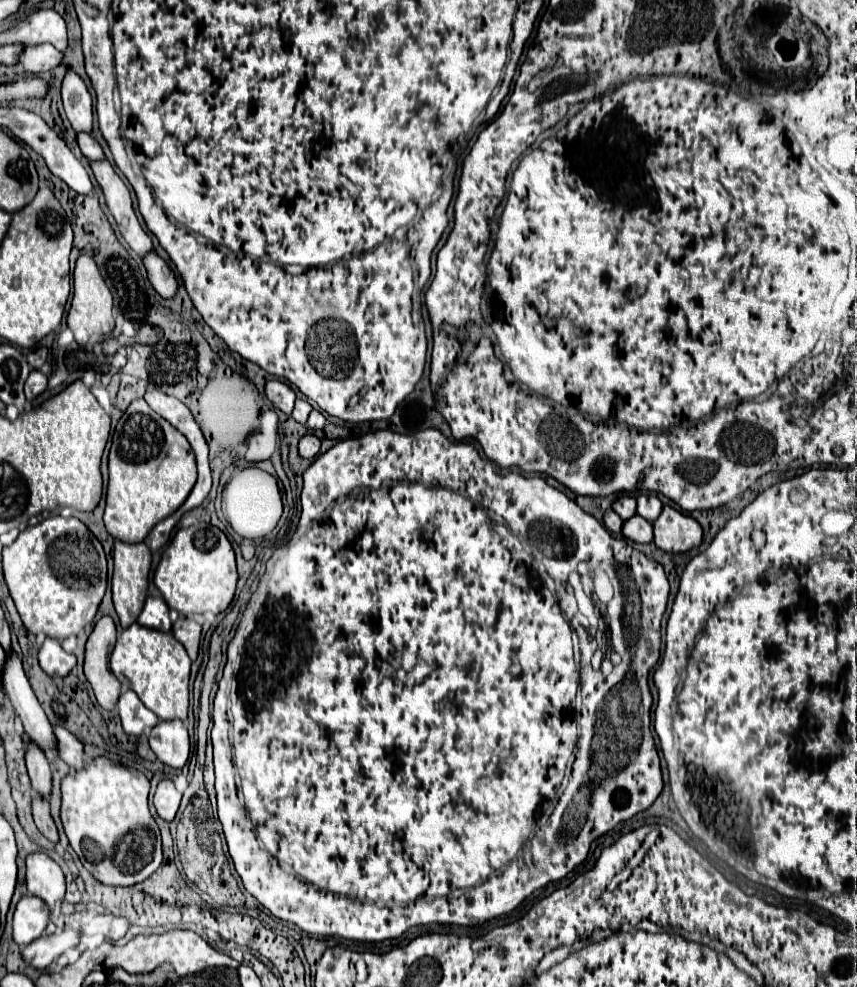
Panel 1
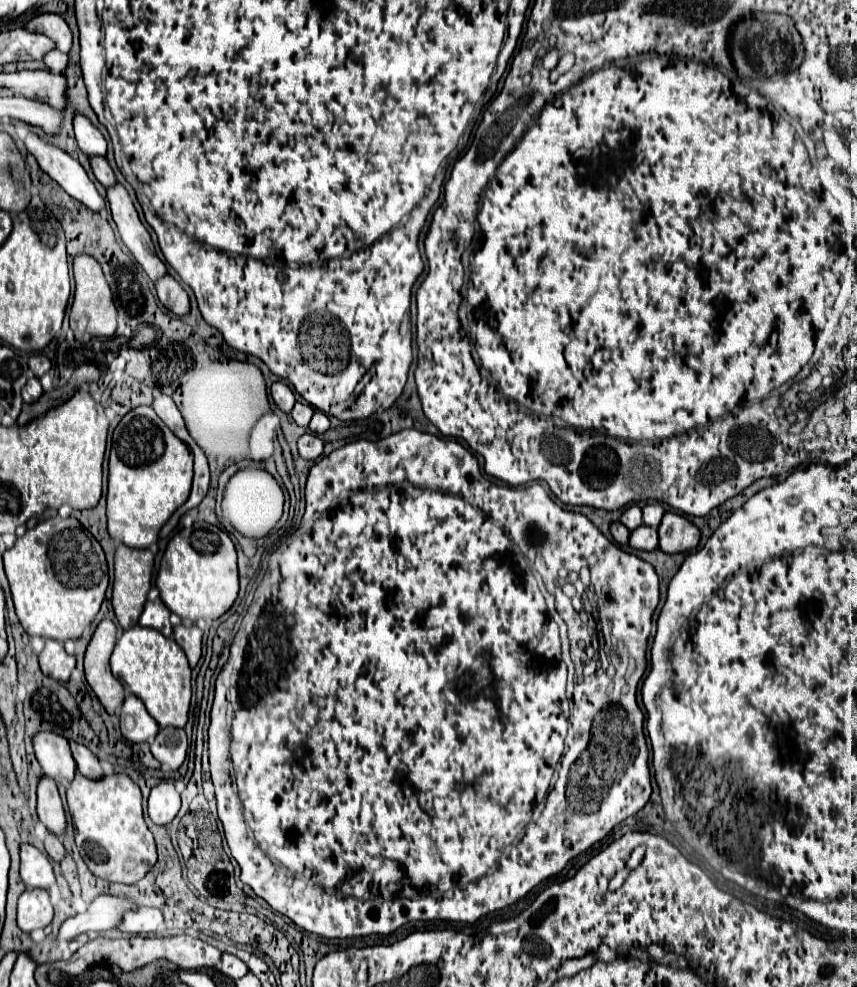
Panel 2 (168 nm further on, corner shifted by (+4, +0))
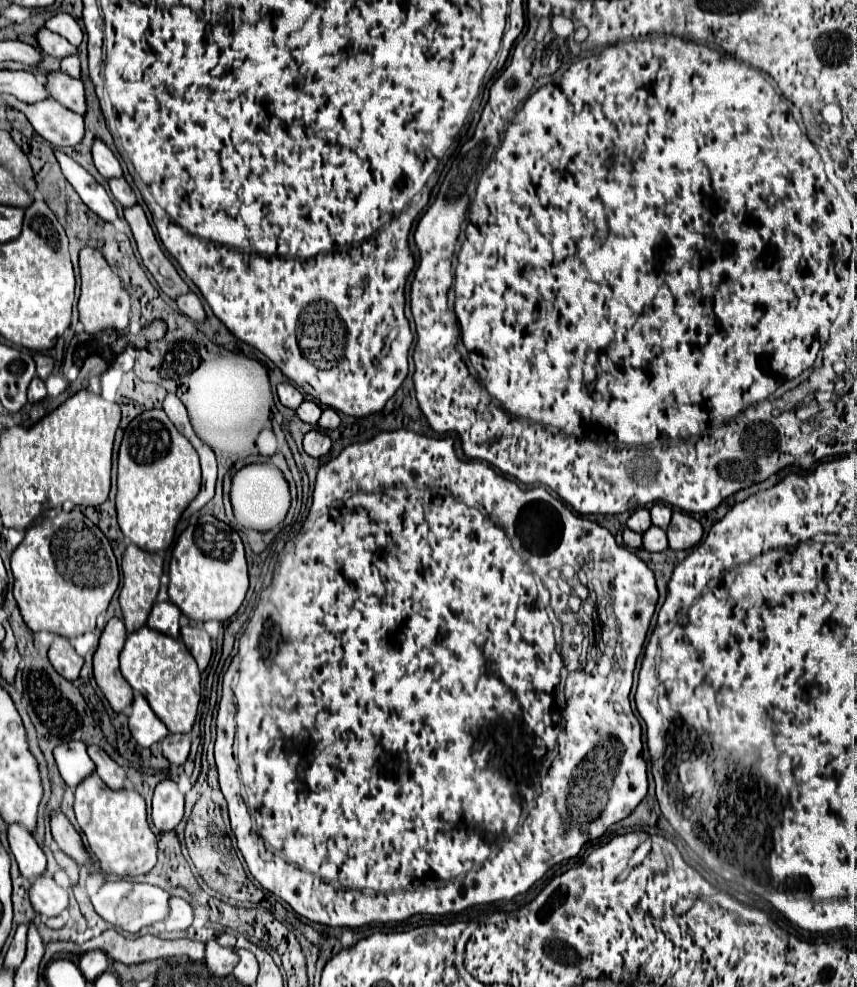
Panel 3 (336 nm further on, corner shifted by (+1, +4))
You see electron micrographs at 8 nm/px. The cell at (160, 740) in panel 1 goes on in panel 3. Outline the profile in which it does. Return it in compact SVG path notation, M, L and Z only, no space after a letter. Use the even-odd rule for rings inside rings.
M169 733L161 743L161 751L163 751L163 757L173 763L173 765L183 765L187 761L187 755L189 755L189 735L183 733Z

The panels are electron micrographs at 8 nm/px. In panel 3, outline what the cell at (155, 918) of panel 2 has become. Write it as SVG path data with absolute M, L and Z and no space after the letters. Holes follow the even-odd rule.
M171 897L171 909L169 909L169 915L163 919L163 929L167 929L167 931L183 931L191 923L193 923L191 905L185 899Z

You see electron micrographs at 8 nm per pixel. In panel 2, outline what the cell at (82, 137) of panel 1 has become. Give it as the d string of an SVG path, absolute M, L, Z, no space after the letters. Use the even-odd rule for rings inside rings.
M90 159L90 165L92 165L92 171L96 175L96 179L108 189L108 187L114 187L118 181L116 181L116 175L112 171L112 167L108 165L106 159Z

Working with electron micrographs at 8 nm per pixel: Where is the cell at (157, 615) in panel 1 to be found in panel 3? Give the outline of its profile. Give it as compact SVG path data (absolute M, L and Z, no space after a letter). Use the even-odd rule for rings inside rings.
M171 601L155 603L151 613L149 613L147 625L155 631L161 631L165 635L171 635L171 637L179 639L179 617L181 617L181 611Z

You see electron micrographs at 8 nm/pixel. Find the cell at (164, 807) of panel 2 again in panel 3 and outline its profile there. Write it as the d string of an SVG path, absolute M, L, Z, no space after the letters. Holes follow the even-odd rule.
M165 779L155 787L151 819L159 831L171 831L179 825L181 817L183 817L183 795L179 793L175 781Z

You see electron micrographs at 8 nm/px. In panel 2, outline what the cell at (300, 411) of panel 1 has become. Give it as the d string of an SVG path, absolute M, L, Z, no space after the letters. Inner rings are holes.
M298 401L296 405L294 405L294 409L292 409L292 419L300 425L300 427L308 427L308 423L310 423L310 419L312 419L312 415L314 415L314 409L308 405L308 403L302 403L302 401Z

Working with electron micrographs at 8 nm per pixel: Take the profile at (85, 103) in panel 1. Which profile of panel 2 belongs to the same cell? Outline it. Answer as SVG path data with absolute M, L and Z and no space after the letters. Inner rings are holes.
M84 115L74 117L74 133L82 153L88 157L106 157L106 139Z

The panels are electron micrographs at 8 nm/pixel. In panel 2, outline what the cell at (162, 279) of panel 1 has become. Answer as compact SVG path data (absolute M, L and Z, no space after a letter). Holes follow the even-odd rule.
M164 277L156 283L156 291L158 297L162 301L162 305L166 309L170 309L174 315L182 317L186 313L190 313L190 299L188 293L172 279L172 277Z

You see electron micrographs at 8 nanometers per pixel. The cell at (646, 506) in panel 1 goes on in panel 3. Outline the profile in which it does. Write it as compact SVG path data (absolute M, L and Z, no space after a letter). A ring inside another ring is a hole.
M655 503L651 507L651 521L653 525L661 527L661 529L667 529L669 525L669 519L671 519L671 507L665 505L665 503Z

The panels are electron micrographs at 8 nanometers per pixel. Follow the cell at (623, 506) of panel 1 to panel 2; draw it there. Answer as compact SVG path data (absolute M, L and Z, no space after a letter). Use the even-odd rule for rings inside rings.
M630 505L630 507L622 513L620 523L624 523L630 531L638 529L638 527L642 525L642 509L640 509L638 505Z

